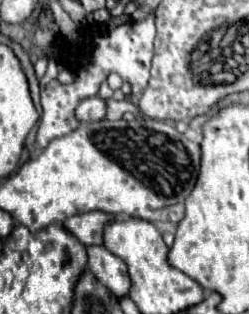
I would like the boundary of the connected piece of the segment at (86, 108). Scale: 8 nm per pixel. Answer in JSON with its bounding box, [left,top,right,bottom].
[77,97,107,123]

